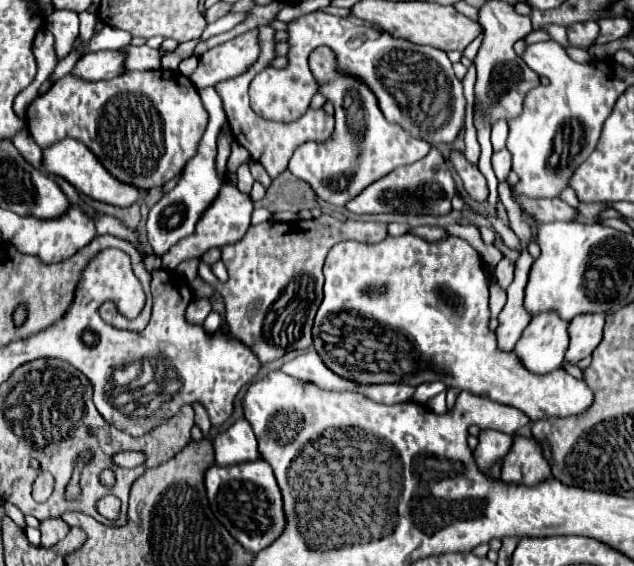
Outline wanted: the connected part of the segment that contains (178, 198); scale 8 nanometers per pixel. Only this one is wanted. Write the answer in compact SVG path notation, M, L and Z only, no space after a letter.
M206 87L198 91L202 97L202 103L210 115L208 119L208 127L206 133L198 145L198 153L194 155L194 159L190 159L190 163L186 163L184 171L182 171L182 179L178 181L178 185L168 191L152 209L148 215L148 223L146 223L146 231L148 231L148 243L154 251L154 255L162 257L166 251L170 251L172 245L176 245L182 237L192 235L194 225L198 221L198 217L204 213L204 209L212 203L212 199L218 195L220 189L220 179L216 175L216 165L214 165L214 157L216 157L216 137L218 131L222 127L222 123L226 121L226 113L222 109L222 101L218 97L218 93L214 91L214 87Z

